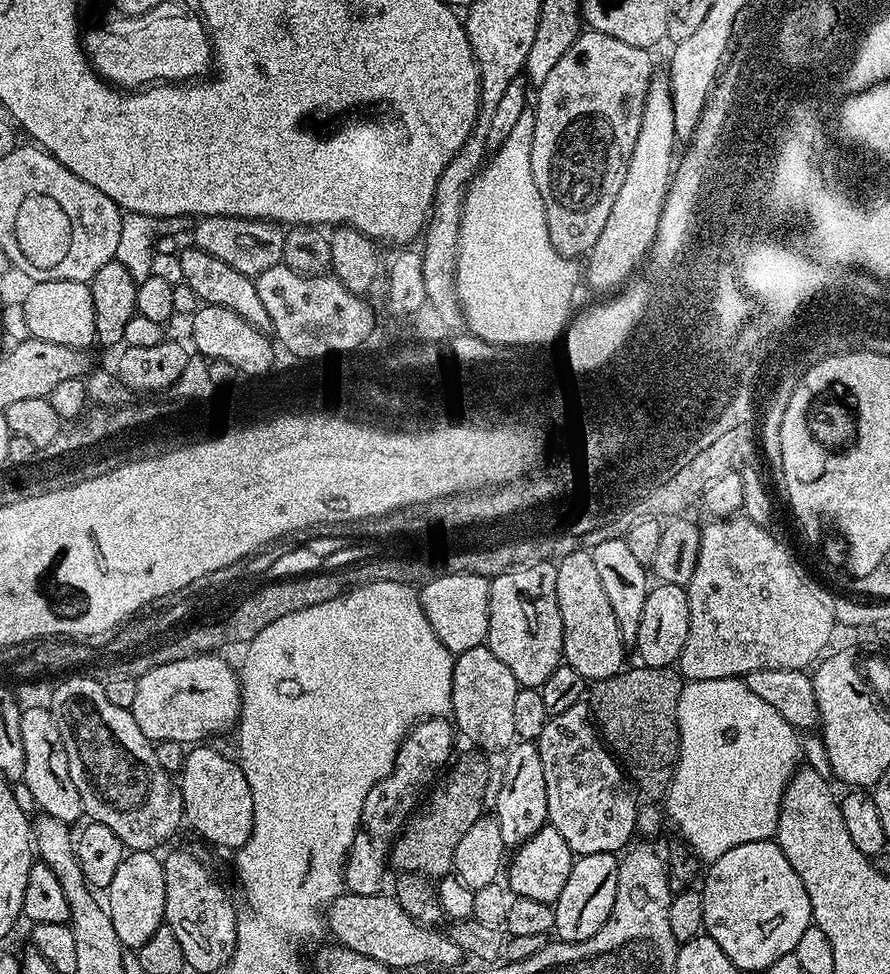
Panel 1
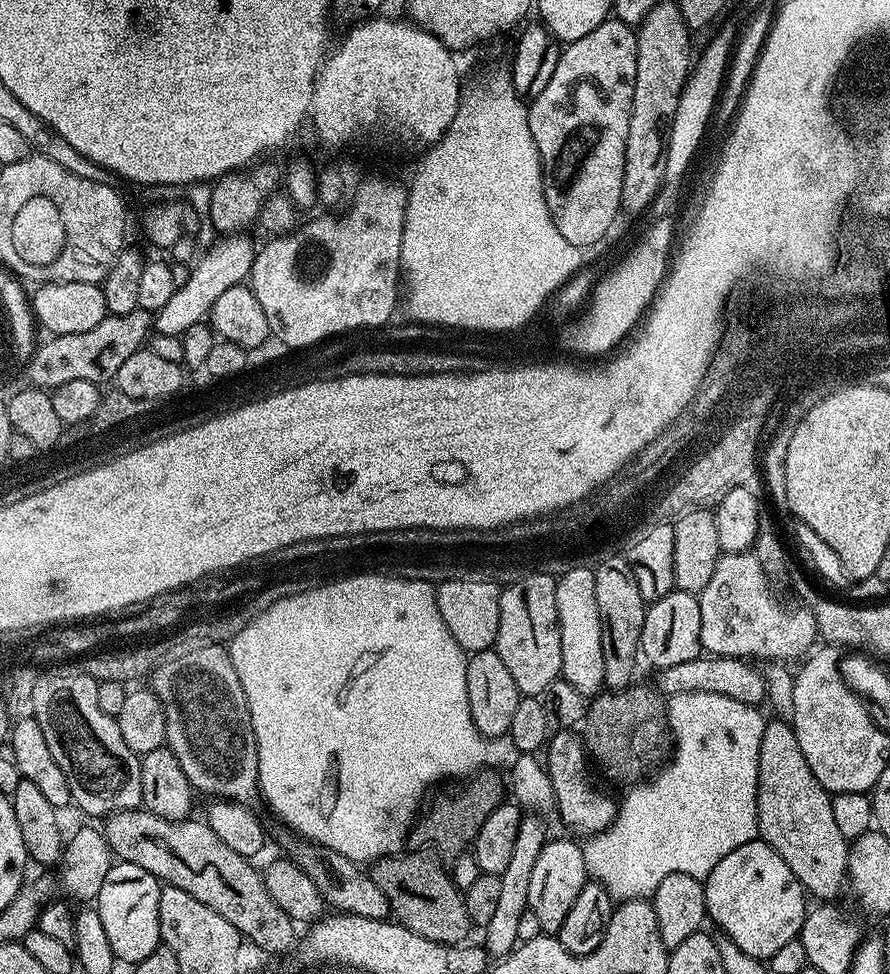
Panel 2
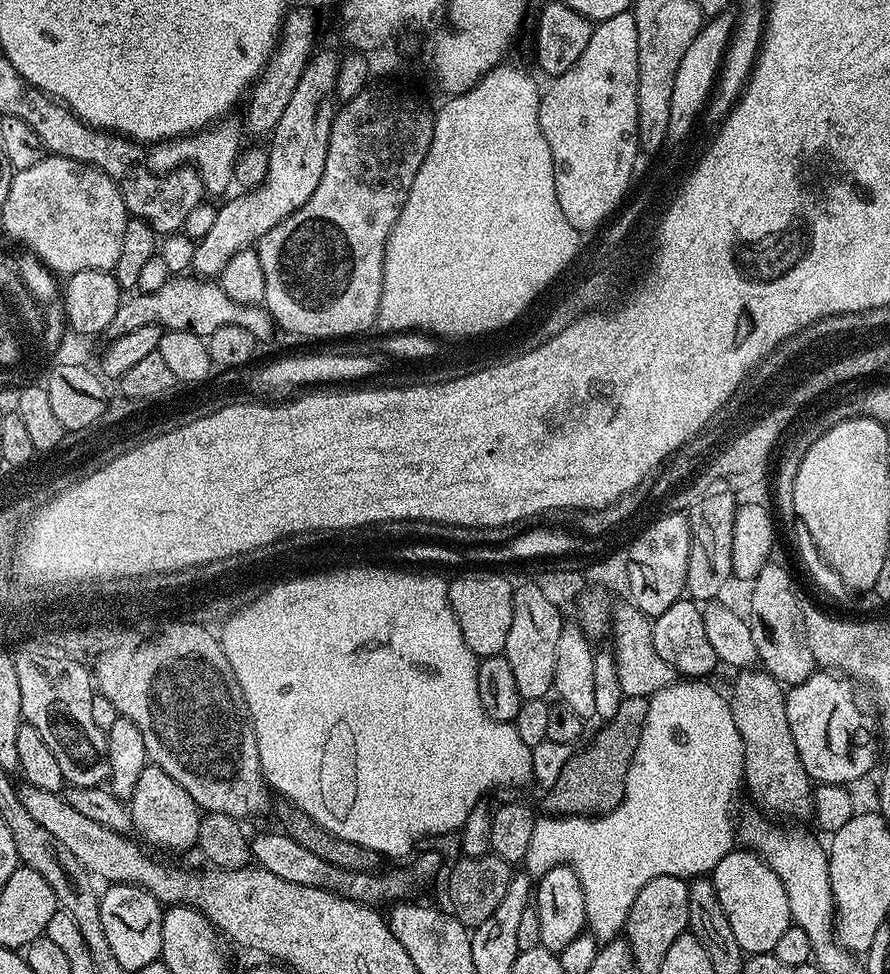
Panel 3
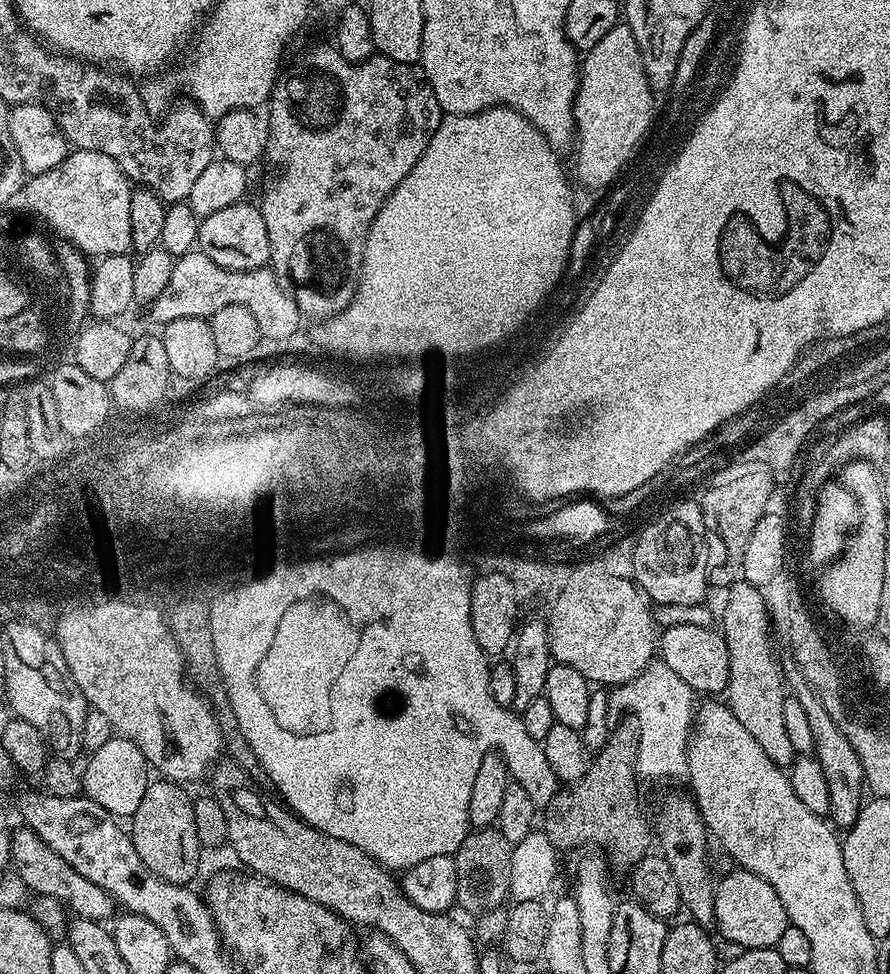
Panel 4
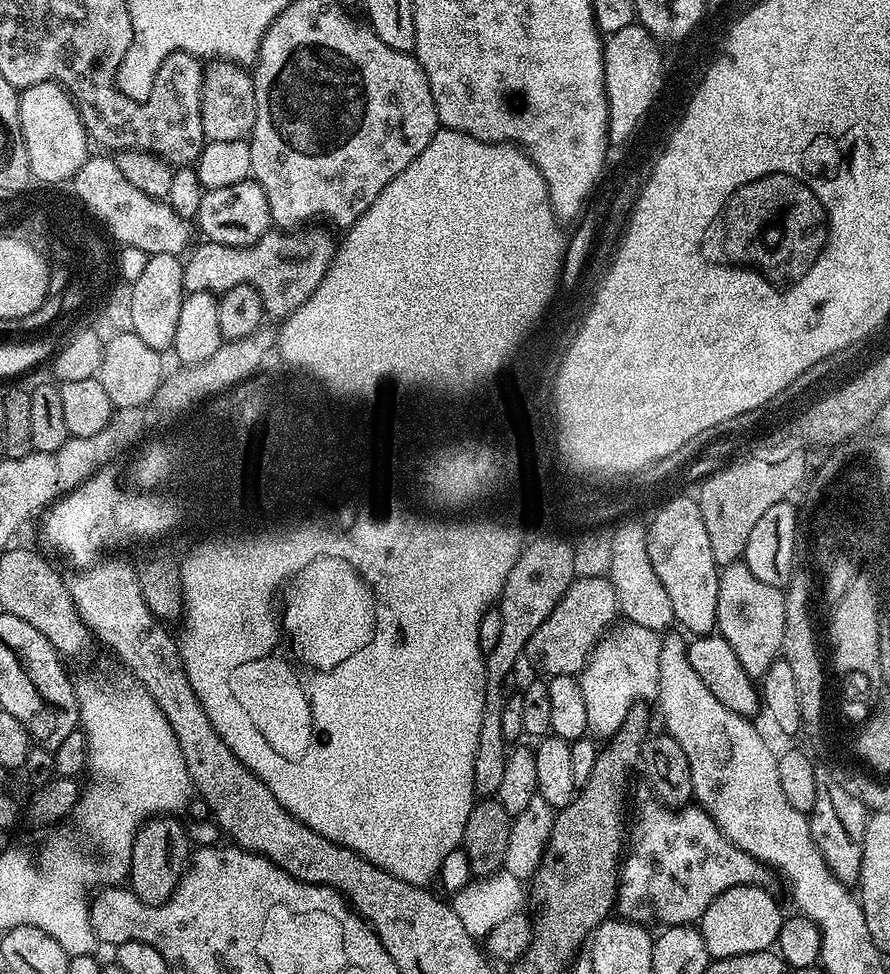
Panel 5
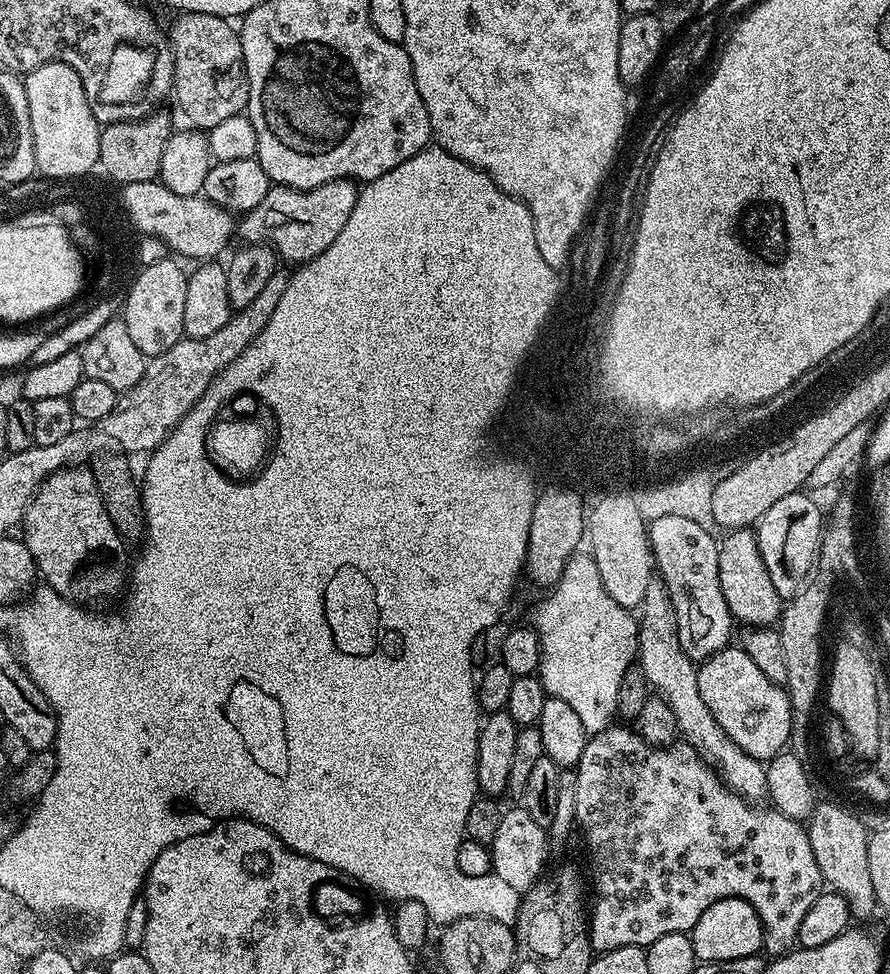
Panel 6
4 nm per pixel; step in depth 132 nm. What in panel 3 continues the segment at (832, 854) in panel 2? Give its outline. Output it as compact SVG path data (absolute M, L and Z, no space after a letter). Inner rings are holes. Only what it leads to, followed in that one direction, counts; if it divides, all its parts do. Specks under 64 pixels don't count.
M740 670L735 675L730 703L734 726L738 726L738 734L744 743L743 783L746 792L748 788L749 794L765 808L763 811L773 812L768 813L773 817L789 816L792 822L799 816L807 817L812 810L814 781L806 774L802 758L798 758L790 722L786 722L785 689L763 670Z

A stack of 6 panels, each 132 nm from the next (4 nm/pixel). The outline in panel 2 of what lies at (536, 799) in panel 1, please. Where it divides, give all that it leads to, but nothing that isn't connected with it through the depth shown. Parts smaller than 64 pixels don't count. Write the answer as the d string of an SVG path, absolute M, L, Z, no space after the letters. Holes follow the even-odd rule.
M528 814L521 819L518 826L518 838L514 838L514 850L511 851L510 863L500 878L502 890L498 897L498 906L490 922L483 929L483 947L489 957L503 958L516 947L518 943L518 921L528 912L528 891L530 890L530 874L534 870L534 862L538 862L538 854L542 854L548 840L548 834L544 832L544 824L541 817L536 814Z

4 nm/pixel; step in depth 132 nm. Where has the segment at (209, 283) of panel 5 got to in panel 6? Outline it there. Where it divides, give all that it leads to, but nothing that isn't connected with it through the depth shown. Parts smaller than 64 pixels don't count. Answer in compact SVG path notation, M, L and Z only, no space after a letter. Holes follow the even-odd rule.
M331 180L317 188L281 188L279 186L269 187L266 198L262 198L262 202L258 202L258 206L254 206L254 210L243 213L244 220L235 225L234 232L237 237L241 236L241 241L249 244L258 244L269 239L276 249L276 255L281 261L289 260L292 266L306 264L318 254L322 254L322 250L326 250L326 246L330 246L330 242L334 242L334 238L338 238L338 234L342 231L342 226L346 226L346 218L350 218L350 214L356 205L358 188L353 181L350 180Z

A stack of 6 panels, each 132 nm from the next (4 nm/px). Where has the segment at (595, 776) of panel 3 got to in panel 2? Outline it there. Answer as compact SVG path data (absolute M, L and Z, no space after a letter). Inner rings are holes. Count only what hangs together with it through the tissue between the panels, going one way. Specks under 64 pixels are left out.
M633 682L617 692L605 690L591 697L584 715L582 739L591 763L598 772L600 767L606 779L623 786L641 783L669 759L674 748L663 691L656 686L651 688L648 684Z

